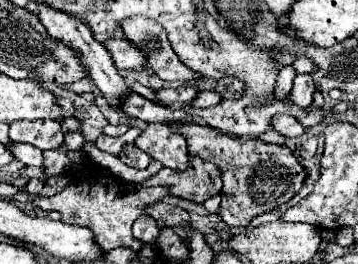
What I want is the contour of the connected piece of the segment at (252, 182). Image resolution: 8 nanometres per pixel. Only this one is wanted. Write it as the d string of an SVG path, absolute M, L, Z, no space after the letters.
M173 123L171 129L173 133L179 133L187 139L189 155L197 155L219 167L223 189L221 189L221 207L217 215L229 227L249 225L253 217L271 211L281 203L287 203L303 187L305 169L299 165L299 161L295 159L295 155L287 145L271 145L259 139L225 135L215 129L193 123Z

